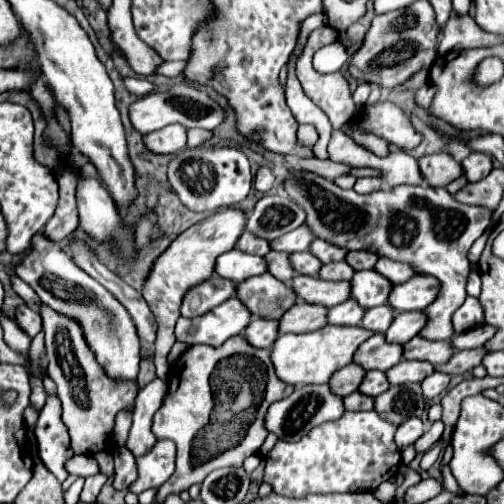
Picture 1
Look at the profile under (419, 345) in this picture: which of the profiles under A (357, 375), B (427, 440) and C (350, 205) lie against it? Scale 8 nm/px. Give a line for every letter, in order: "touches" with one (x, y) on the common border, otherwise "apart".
A: apart
B: apart
C: touches (433, 339)

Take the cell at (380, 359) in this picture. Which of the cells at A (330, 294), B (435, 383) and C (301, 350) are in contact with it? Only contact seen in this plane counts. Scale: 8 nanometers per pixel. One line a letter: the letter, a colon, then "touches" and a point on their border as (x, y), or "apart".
A: apart
B: apart
C: touches (360, 345)

